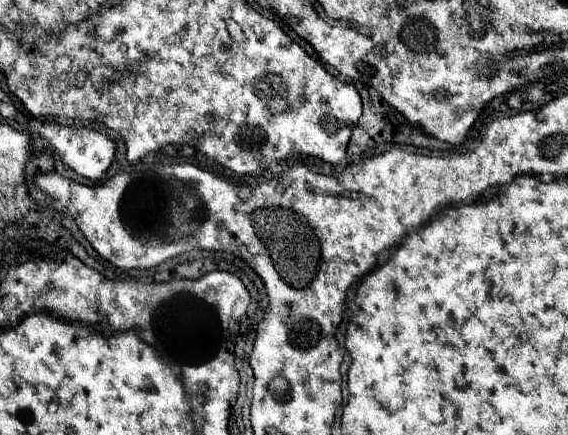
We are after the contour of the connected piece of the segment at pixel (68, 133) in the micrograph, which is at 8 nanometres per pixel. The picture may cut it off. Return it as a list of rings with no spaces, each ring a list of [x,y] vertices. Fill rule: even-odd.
[[[37,119],[27,121],[29,129],[32,132],[39,133],[49,145],[51,149],[61,157],[61,161],[73,169],[77,175],[87,177],[87,179],[101,179],[103,173],[109,169],[113,155],[115,155],[115,141],[109,139],[107,135],[93,131],[93,129],[76,129],[67,125],[57,123],[41,122]]]

